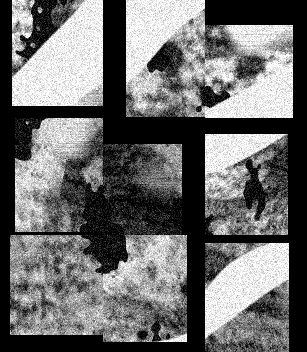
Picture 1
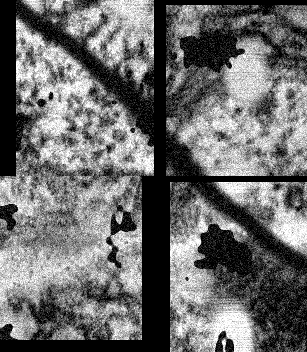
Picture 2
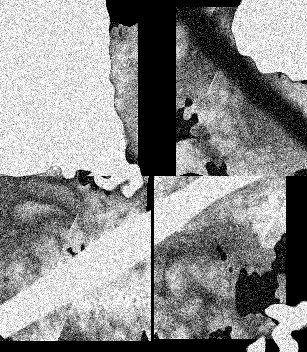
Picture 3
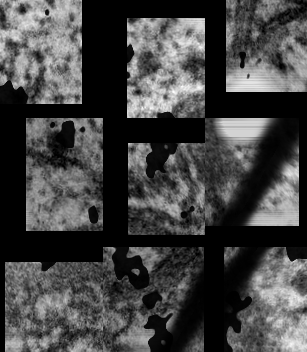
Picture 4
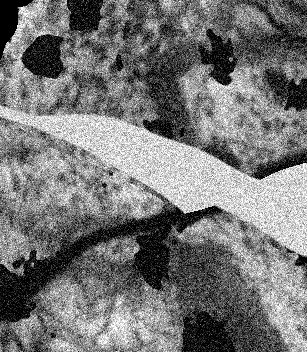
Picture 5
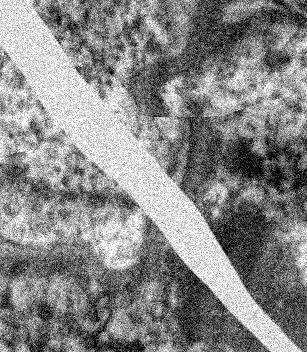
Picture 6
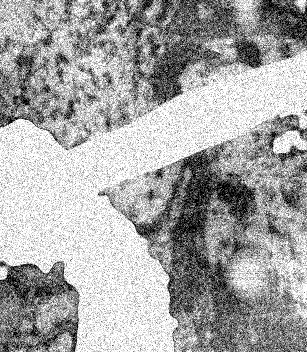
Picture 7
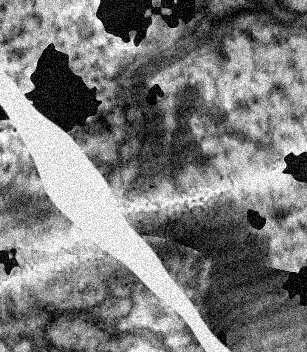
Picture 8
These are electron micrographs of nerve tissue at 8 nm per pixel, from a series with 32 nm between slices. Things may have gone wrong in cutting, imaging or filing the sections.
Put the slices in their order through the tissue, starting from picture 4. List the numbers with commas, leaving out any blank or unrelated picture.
4, 8, 3, 6, 2, 5, 7, 1

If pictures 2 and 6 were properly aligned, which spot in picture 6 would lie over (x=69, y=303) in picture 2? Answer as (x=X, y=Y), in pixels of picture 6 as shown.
(x=63, y=348)

